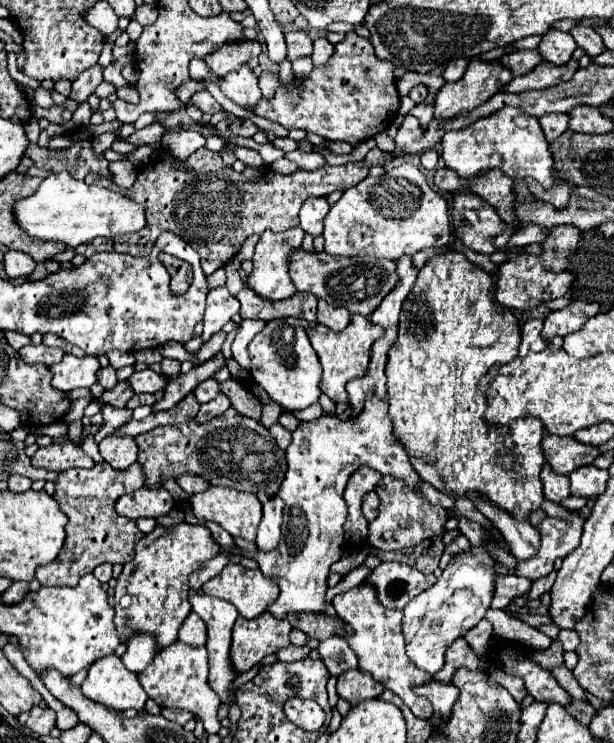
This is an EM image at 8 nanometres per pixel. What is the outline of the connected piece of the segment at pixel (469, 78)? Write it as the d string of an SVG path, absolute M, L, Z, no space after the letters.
M470 59L470 65L464 73L464 77L456 83L446 83L434 97L434 119L452 119L454 115L460 115L462 111L472 111L474 107L480 107L482 103L486 103L486 99L490 99L492 95L496 95L498 91L502 91L502 87L506 83L510 83L512 73L508 69L504 69L502 65L498 65L496 61L480 61L480 59Z

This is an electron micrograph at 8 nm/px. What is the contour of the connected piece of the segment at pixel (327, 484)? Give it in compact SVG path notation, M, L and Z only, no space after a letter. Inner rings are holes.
M370 397L362 413L354 419L338 419L336 415L324 413L316 421L302 421L292 433L292 443L286 449L288 471L282 481L278 495L286 503L286 515L282 523L282 539L274 551L242 551L244 557L258 561L260 571L280 587L278 599L268 607L268 611L282 619L290 611L314 611L335 617L332 605L326 605L324 593L328 587L330 565L342 557L344 543L344 523L346 523L346 503L344 487L350 475L362 467L372 467L382 475L392 475L402 479L408 487L418 491L432 505L444 509L454 507L454 497L434 489L424 481L412 467L406 451L398 445L392 435L392 419L388 415L388 403L378 397Z

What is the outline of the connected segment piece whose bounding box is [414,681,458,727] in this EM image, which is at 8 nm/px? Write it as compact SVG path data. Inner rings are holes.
M430 681L426 685L416 687L414 691L418 691L418 695L424 695L432 703L434 715L430 717L430 723L434 727L438 727L440 723L446 723L446 719L450 719L450 711L458 699L458 689L454 685Z

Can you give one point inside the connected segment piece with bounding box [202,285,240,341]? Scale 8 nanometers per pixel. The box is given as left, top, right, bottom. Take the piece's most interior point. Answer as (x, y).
(220, 306)

